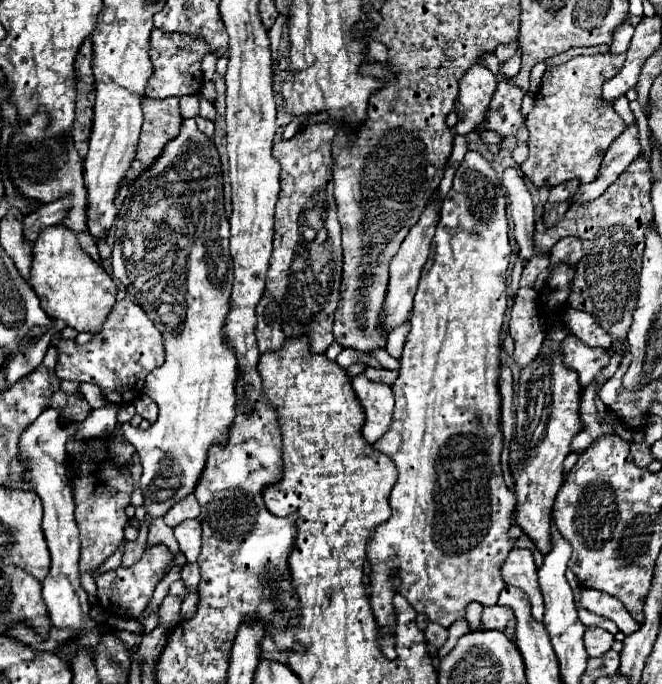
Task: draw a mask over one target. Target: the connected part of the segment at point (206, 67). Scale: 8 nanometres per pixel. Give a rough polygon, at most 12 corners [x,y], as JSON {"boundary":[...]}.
{"boundary":[[206,53],[202,59],[204,79],[212,79],[216,55]]}

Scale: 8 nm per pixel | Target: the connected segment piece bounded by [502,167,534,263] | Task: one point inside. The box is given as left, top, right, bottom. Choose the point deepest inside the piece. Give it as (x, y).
(521, 208)

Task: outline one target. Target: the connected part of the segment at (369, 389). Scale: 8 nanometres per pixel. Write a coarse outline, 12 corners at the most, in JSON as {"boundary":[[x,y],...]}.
{"boundary":[[350,379],[364,409],[362,435],[374,443],[390,425],[390,385]]}

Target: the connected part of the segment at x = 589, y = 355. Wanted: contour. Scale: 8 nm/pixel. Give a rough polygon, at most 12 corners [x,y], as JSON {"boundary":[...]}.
{"boundary":[[576,335],[560,343],[562,361],[584,389],[610,363],[604,347],[588,347]]}

